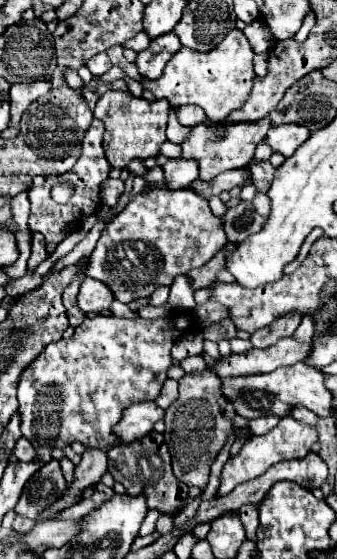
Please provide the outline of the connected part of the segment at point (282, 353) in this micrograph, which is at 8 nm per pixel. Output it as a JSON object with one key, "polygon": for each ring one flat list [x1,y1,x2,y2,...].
{"polygon":[[294,336,282,338,276,346,258,350,252,348,244,354,230,354,222,356,216,366,210,370,218,378,234,378,234,376,244,376,244,374,264,374,272,372,278,366,290,366,300,360,306,360,310,354,310,344,298,342]]}

